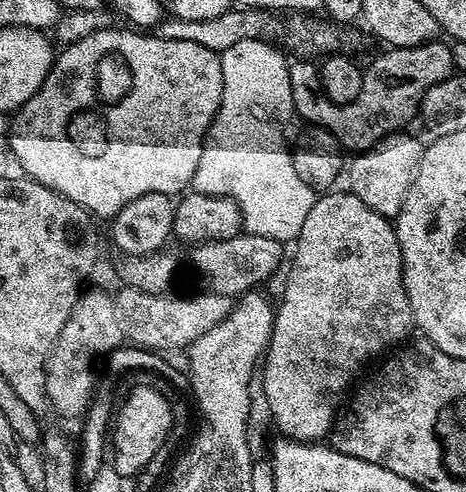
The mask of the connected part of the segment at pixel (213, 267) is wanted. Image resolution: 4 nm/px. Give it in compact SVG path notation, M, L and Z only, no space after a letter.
M236 234L231 240L218 242L198 242L192 247L189 262L201 273L208 289L215 294L240 296L244 292L260 287L277 270L281 262L282 243L267 236Z

